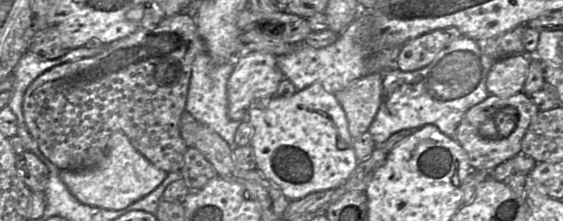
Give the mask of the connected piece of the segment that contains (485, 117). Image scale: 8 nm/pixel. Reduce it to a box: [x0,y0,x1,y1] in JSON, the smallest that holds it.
[456,91,538,169]

